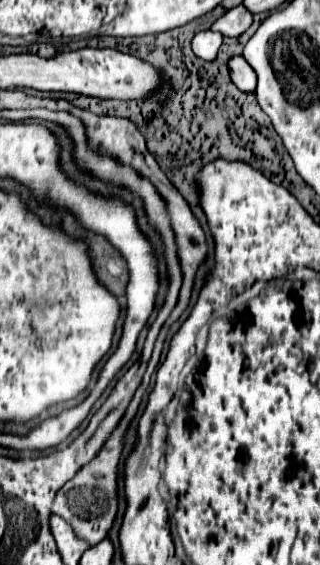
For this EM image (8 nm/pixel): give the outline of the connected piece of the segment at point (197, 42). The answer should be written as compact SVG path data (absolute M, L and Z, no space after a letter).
M210 29L196 33L192 39L192 51L204 61L212 61L216 57L220 45L222 45L222 35L218 35Z

